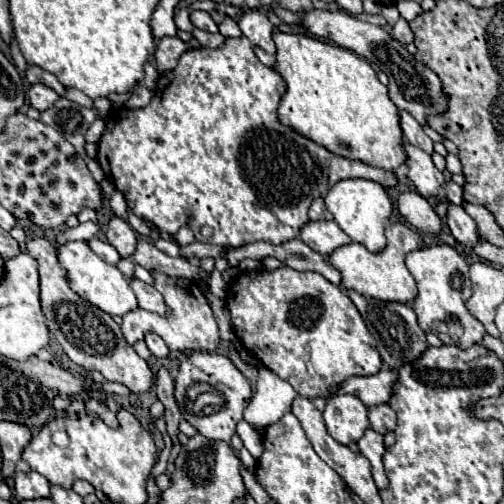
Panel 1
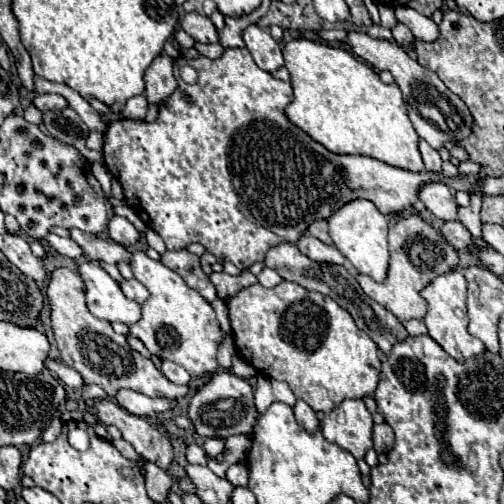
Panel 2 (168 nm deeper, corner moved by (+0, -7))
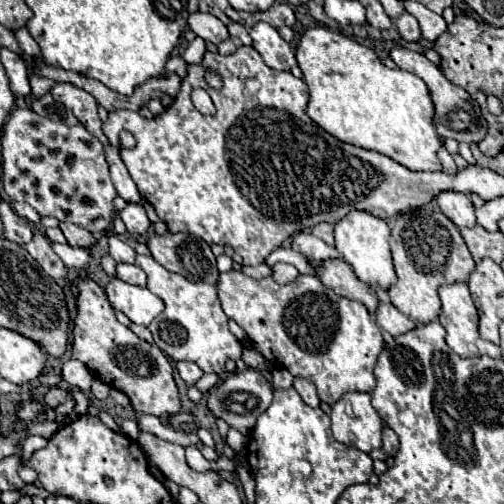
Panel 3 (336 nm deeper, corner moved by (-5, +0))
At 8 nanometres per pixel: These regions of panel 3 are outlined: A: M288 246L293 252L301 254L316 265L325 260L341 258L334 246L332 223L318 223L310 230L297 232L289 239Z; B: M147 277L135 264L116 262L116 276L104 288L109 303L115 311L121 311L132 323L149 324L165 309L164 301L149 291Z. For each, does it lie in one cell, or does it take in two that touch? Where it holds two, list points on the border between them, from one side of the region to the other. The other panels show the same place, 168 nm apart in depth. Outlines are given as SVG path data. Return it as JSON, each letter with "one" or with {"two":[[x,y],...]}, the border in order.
{"A":{"two":[[309,231],[321,239],[333,246]]},"B":{"two":[[115,276],[131,284],[146,286]]}}

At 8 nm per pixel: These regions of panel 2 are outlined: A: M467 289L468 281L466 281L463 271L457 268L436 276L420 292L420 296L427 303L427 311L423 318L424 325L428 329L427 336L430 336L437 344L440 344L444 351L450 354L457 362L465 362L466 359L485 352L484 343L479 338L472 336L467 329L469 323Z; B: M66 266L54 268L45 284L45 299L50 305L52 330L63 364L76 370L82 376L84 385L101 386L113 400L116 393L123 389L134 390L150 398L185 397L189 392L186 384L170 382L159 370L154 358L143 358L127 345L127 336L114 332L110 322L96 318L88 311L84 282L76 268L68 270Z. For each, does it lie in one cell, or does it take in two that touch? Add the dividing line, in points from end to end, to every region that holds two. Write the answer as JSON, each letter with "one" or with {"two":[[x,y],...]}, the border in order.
{"A":"one","B":"one"}

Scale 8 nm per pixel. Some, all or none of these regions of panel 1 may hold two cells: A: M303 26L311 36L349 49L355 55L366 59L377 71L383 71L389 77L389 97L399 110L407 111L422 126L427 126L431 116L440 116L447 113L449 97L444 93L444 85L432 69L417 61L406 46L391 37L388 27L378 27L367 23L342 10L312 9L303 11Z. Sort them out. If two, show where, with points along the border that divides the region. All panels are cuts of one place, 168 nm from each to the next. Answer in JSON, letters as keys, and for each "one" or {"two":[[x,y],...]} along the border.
{"A":"one"}

